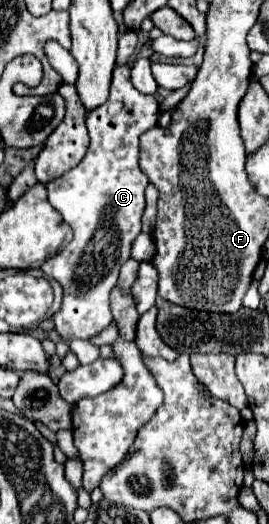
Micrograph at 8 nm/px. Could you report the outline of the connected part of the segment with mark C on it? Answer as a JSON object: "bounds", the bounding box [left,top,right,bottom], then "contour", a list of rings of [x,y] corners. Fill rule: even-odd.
{"bounds":[41,65,159,341],"contour":[[[115,65],[111,93],[109,99],[93,109],[87,115],[87,131],[91,137],[91,145],[83,161],[61,175],[59,179],[47,183],[49,189],[49,203],[63,215],[65,223],[73,229],[71,243],[55,257],[47,259],[41,265],[41,271],[47,277],[53,277],[63,287],[63,305],[53,315],[55,331],[65,341],[73,339],[91,339],[99,335],[111,323],[111,309],[109,309],[109,293],[117,283],[121,265],[131,257],[131,245],[141,233],[141,215],[145,209],[145,187],[149,185],[147,175],[139,167],[139,137],[143,131],[149,131],[157,125],[159,119],[159,103],[153,95],[141,95],[131,85],[131,67],[129,65]]]}

